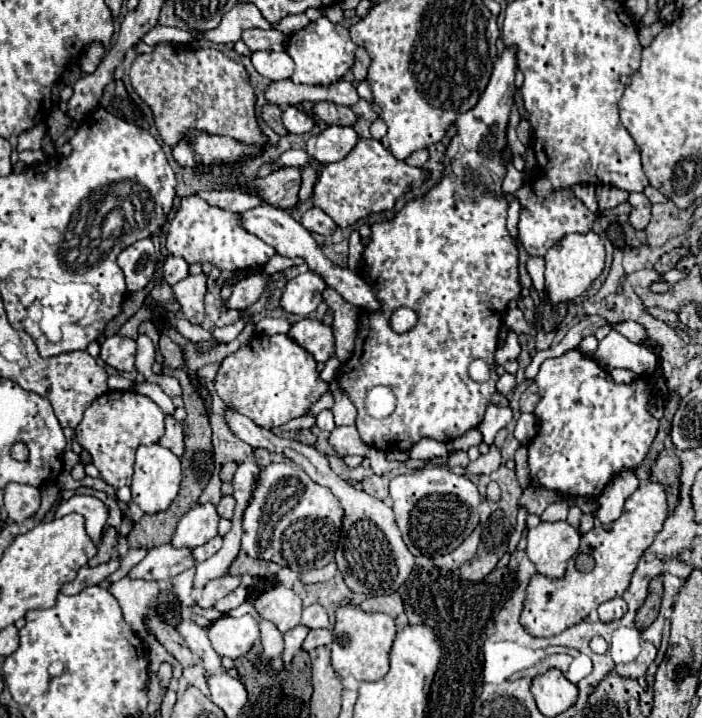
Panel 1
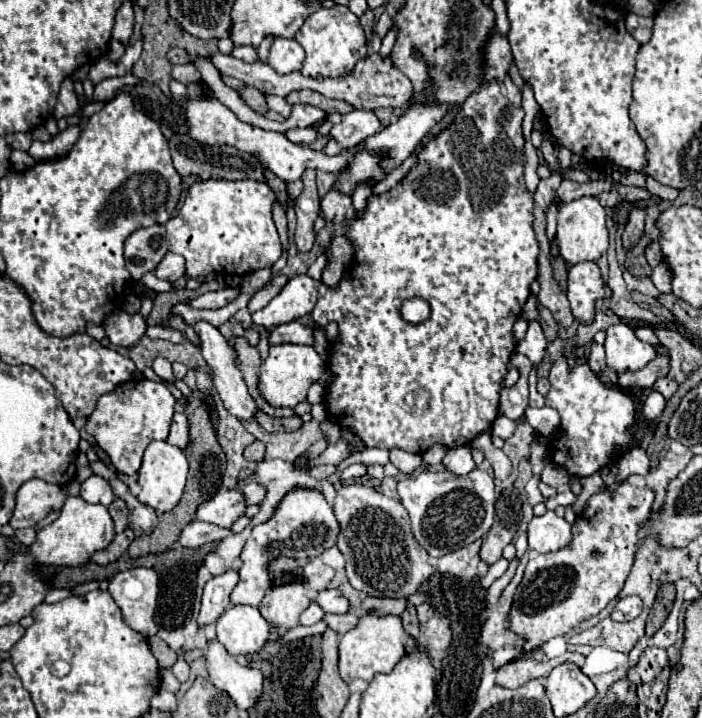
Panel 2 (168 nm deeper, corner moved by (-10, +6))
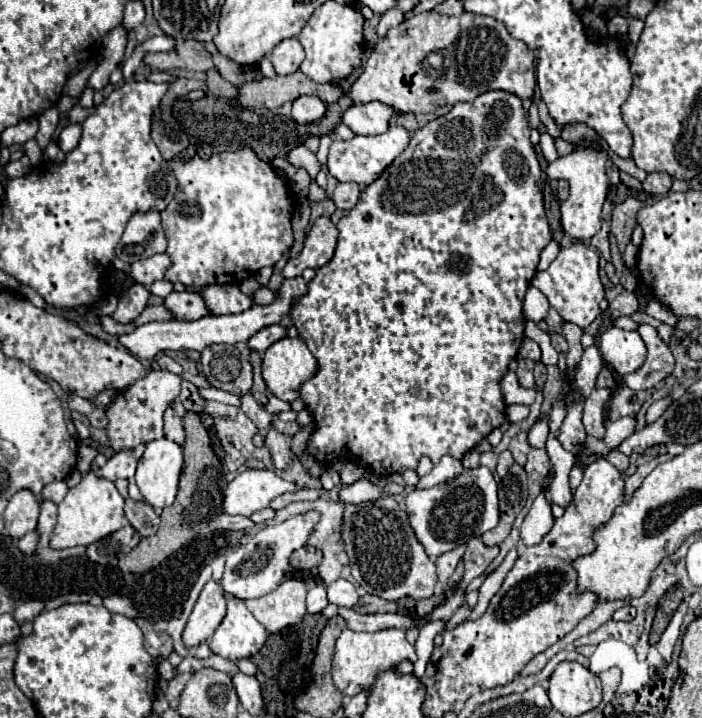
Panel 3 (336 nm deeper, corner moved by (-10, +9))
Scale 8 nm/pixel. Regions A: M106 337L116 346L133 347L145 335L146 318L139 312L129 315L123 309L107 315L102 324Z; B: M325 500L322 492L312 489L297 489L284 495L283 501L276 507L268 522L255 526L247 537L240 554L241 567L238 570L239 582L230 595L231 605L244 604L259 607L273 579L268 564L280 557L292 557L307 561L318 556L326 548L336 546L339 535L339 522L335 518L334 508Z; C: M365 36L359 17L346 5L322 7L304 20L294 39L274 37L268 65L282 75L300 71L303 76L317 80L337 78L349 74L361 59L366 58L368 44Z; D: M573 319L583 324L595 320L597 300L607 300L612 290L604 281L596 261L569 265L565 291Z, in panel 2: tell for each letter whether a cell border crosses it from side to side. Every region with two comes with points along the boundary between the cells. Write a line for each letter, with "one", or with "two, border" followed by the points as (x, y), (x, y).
A: one
B: one
C: two, border (294, 38), (305, 52), (300, 70)
D: one

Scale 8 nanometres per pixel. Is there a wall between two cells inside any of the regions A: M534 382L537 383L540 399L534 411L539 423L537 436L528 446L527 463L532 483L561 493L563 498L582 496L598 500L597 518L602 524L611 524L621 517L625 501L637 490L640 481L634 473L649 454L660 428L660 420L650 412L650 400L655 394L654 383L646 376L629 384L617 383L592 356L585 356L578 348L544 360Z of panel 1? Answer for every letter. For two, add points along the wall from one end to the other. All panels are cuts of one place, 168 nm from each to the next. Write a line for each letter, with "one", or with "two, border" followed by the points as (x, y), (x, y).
A: two, border (634, 472), (628, 469), (621, 471), (604, 488), (598, 499)

